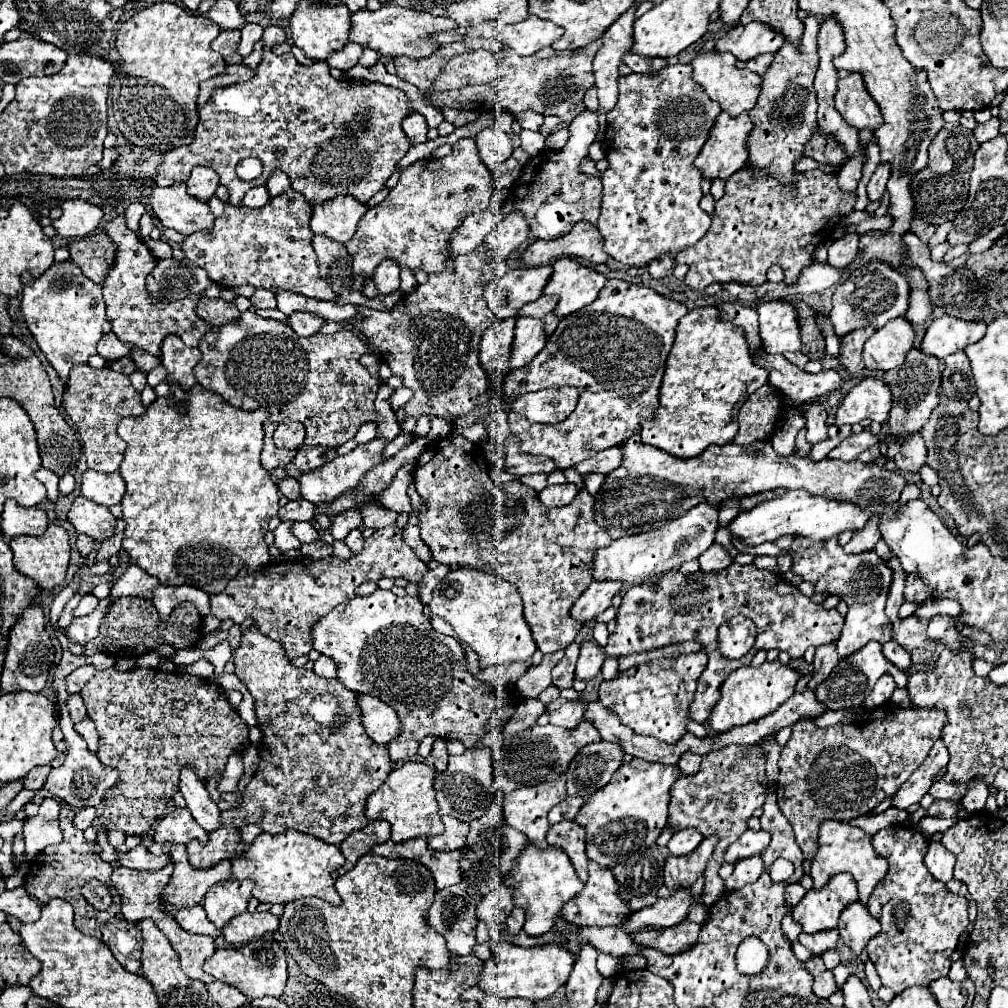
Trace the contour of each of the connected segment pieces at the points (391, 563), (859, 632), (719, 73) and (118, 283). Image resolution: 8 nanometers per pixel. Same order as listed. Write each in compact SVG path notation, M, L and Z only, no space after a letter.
M395 523L383 529L377 529L375 535L371 535L369 539L365 539L365 547L359 555L353 555L351 559L339 559L335 555L329 555L325 559L295 559L295 561L275 561L269 563L267 567L263 567L263 571L249 575L247 571L241 571L221 593L211 597L211 613L217 619L233 619L235 623L243 623L245 619L253 619L255 625L259 627L259 631L275 641L279 641L287 653L289 659L295 659L299 655L307 655L313 647L311 647L311 627L323 617L327 615L333 607L337 607L339 603L353 599L355 589L365 583L365 581L379 581L381 577L403 577L407 581L411 581L413 585L419 585L423 575L429 571L427 563L423 563L413 551L411 547L403 541L403 529L397 527Z
M797 537L797 539L799 539L797 549L791 547L787 551L787 555L791 555L793 559L791 571L803 577L803 581L813 583L815 593L837 595L851 609L845 615L845 627L841 631L841 637L835 641L837 653L841 657L847 657L851 655L851 651L863 647L863 643L869 641L887 643L891 639L891 621L885 615L885 601L889 595L889 587L893 583L893 569L887 565L887 561L881 559L875 551L849 555L843 551L837 537L825 541L813 541L807 537Z
M705 51L699 53L693 61L693 79L703 87L703 91L721 105L723 111L727 111L731 117L743 113L743 111L751 111L753 105L757 103L757 95L759 95L759 83L761 77L747 71L747 69L737 69L735 67L737 59L731 53L721 53L721 51Z
M119 215L105 225L105 233L111 235L109 239L115 243L117 253L115 261L109 267L109 273L103 287L103 299L107 303L107 317L113 325L113 333L129 347L143 349L151 355L161 355L161 343L169 333L175 333L187 343L187 347L199 347L203 335L213 331L209 323L205 323L197 313L195 305L199 303L201 295L191 295L179 301L167 301L167 299L151 299L151 293L147 291L147 275L155 269L157 259L151 255L147 245L137 237L135 231L127 227L125 215Z

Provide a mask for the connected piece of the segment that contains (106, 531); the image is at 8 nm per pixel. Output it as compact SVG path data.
M83 495L73 501L67 517L77 533L87 533L93 539L105 541L115 533L115 517L111 515L109 507L85 499Z

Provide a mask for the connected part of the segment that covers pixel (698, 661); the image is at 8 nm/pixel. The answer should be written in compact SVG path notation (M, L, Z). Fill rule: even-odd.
M703 651L679 655L673 659L655 659L619 673L613 681L603 681L599 687L599 701L619 715L621 725L633 729L637 735L649 735L657 741L677 743L685 733L685 719L689 717L689 703L693 699L697 679L707 665Z

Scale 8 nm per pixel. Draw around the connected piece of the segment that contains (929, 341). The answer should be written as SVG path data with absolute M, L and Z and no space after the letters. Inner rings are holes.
M951 315L935 317L925 331L919 351L945 359L947 355L961 351L967 345L981 339L985 327L985 321L965 321Z

